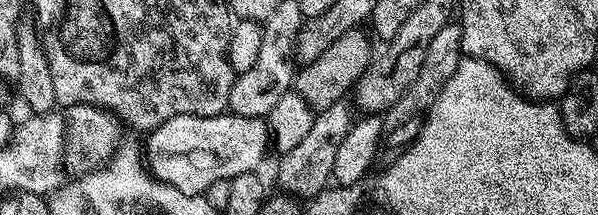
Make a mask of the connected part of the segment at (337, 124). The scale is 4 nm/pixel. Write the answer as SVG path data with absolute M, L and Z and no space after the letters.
M345 100L336 102L332 107L321 110L315 116L308 135L292 151L281 154L278 165L278 185L283 194L295 199L313 199L331 184L336 163L336 150L344 143L352 124L352 109Z

